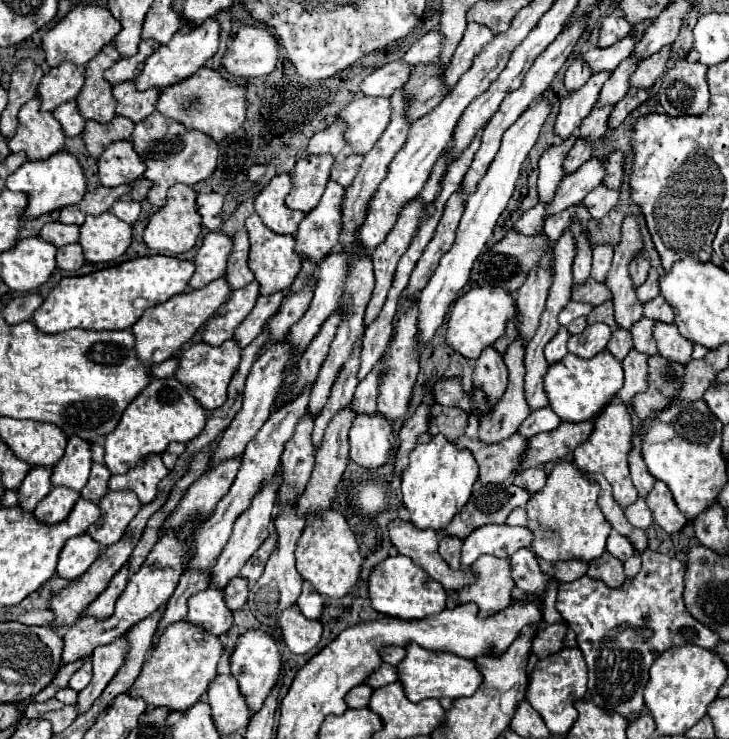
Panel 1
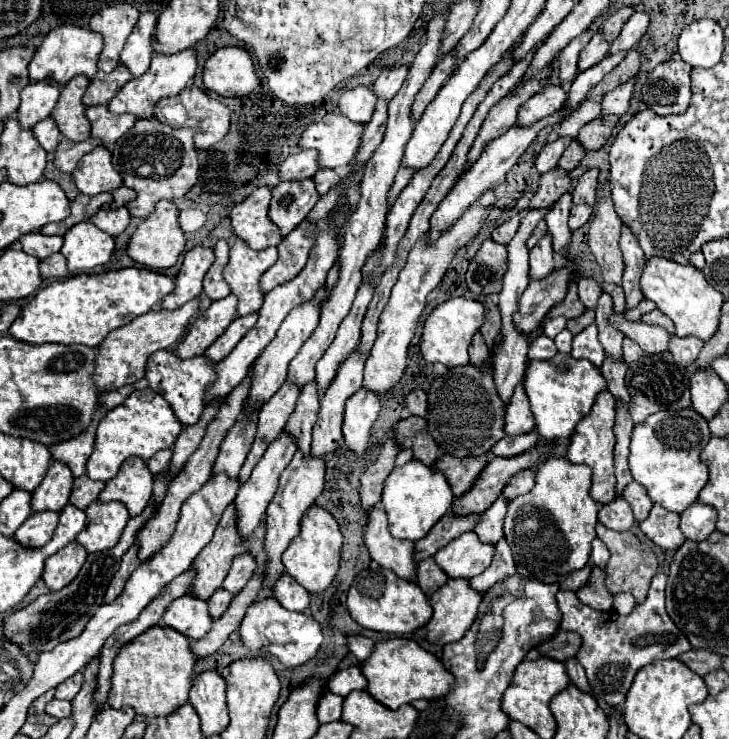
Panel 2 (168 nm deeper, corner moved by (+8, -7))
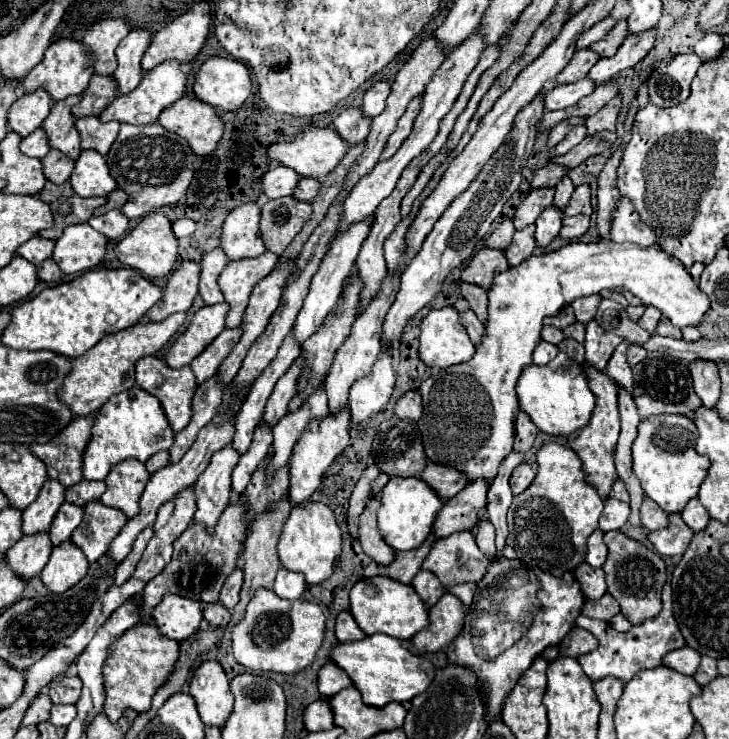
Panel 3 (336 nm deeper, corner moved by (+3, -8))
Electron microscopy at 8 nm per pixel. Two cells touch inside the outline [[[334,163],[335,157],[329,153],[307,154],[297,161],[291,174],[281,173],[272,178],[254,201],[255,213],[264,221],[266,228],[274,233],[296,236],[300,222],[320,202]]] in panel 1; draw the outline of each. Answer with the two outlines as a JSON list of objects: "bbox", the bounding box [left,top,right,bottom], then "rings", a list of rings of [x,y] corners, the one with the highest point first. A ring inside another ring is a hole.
[{"bbox":[286,154,335,211],"rings":[[[315,154],[301,157],[291,172],[292,187],[286,196],[286,205],[290,210],[312,211],[322,197],[335,163],[335,157]]]},{"bbox":[255,173,307,236],"rings":[[[281,173],[276,175],[263,191],[255,198],[255,213],[261,217],[267,229],[274,233],[296,236],[300,222],[307,213],[290,210],[286,205],[286,196],[292,187],[291,174]]]}]

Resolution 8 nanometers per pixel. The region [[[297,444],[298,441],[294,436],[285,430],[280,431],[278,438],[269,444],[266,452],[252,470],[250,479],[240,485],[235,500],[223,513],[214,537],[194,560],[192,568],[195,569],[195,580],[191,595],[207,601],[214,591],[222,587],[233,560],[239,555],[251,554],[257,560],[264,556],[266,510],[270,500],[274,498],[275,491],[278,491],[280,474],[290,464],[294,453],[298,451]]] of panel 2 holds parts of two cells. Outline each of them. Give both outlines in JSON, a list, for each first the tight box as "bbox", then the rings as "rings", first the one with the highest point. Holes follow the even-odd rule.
[{"bbox":[233,430,298,537],"rings":[[[285,430],[280,431],[278,438],[269,444],[266,452],[264,452],[264,455],[262,455],[262,458],[252,470],[250,479],[240,485],[240,489],[238,489],[233,502],[236,503],[237,527],[241,537],[249,537],[264,519],[270,500],[274,498],[275,491],[278,491],[280,474],[282,474],[286,466],[290,464],[294,453],[298,451],[297,444],[298,441],[294,436],[288,434]]]},{"bbox":[191,503,265,601],"rings":[[[236,503],[228,505],[223,513],[222,519],[216,528],[214,537],[208,545],[200,551],[198,557],[194,560],[193,569],[195,569],[195,580],[191,595],[197,596],[200,600],[207,601],[212,593],[222,587],[222,584],[232,567],[233,560],[239,555],[251,554],[253,558],[260,560],[264,556],[265,545],[265,519],[263,519],[257,529],[247,538],[241,537],[237,527],[237,509]]]}]

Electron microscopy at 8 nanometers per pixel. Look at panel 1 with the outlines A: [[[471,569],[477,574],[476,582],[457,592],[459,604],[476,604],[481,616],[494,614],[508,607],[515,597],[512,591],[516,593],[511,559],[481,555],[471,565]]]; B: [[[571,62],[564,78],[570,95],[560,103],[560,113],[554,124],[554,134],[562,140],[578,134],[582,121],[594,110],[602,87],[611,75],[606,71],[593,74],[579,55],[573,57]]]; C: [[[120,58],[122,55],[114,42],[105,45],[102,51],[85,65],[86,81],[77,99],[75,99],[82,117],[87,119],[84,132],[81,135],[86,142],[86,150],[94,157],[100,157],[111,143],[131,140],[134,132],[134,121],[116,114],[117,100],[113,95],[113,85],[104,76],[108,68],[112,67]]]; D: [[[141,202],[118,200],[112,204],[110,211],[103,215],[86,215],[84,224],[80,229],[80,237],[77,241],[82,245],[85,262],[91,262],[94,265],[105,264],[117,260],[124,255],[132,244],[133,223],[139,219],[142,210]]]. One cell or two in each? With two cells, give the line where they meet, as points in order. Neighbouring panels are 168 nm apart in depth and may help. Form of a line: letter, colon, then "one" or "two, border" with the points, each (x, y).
A: one
B: two, border (592, 73), (583, 86), (570, 93)
C: two, border (116, 115), (107, 122), (99, 122), (93, 119), (87, 120)
D: two, border (110, 212), (113, 212), (119, 218), (132, 225)

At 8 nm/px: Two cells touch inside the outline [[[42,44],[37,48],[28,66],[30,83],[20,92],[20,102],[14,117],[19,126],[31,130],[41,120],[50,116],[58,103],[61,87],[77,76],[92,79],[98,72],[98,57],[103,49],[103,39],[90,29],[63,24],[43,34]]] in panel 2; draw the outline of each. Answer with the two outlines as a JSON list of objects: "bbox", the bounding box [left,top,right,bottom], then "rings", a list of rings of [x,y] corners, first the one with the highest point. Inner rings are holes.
[{"bbox":[28,24,103,87],"rings":[[[63,24],[43,35],[42,44],[37,48],[28,66],[30,83],[46,80],[64,87],[77,76],[92,79],[98,72],[98,57],[103,49],[103,39],[100,34],[80,26]]]},{"bbox":[14,81,61,130],"rings":[[[51,81],[29,83],[20,92],[20,102],[14,117],[19,126],[31,130],[41,120],[50,116],[58,103],[61,86]]]}]

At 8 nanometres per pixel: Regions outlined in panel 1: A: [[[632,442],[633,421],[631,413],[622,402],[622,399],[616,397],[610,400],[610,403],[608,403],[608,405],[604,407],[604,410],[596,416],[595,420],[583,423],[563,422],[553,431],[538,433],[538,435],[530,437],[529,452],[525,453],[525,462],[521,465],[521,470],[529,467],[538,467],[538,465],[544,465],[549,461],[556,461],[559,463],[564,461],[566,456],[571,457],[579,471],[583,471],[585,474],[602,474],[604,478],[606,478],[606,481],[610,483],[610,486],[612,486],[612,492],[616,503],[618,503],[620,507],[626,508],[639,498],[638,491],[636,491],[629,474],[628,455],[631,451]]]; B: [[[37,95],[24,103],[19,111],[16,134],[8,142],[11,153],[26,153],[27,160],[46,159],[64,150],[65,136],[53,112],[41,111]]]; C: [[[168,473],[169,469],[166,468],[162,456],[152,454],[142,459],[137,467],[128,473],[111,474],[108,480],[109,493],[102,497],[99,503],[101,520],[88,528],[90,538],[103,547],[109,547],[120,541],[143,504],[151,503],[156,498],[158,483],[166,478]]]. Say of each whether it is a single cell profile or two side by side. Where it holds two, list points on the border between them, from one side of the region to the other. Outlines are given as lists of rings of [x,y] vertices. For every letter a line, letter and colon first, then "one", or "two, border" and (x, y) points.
A: two, border (594, 420), (594, 428), (589, 437), (572, 452), (571, 457)
B: one
C: two, border (109, 490), (129, 489), (143, 503)

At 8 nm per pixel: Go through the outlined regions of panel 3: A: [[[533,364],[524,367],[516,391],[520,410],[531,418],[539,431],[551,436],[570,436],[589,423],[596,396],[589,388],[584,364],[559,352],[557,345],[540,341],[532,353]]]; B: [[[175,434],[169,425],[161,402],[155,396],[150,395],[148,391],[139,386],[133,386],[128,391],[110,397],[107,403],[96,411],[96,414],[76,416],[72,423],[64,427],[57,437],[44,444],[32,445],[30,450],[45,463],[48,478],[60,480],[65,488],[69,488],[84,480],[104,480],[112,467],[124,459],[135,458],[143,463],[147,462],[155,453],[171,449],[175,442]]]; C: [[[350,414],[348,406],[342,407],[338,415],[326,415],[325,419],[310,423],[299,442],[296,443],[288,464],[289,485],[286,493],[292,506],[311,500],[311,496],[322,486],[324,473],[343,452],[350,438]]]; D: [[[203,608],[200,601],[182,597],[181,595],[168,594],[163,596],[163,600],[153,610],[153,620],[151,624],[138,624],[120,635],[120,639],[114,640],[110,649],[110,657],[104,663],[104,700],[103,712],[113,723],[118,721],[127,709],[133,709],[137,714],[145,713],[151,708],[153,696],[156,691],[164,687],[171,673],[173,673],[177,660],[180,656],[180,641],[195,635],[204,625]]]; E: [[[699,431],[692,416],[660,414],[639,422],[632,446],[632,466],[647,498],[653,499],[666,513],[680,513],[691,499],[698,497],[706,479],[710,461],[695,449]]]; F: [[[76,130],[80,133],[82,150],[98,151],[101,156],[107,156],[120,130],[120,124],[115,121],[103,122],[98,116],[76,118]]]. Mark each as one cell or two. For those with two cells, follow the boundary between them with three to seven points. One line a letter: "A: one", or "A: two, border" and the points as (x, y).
A: two, border (560, 352), (545, 364), (533, 363)
B: two, border (95, 414), (90, 438), (82, 454), (81, 471), (84, 479)
C: one
D: two, border (154, 622), (165, 635), (179, 642)
E: one
F: one

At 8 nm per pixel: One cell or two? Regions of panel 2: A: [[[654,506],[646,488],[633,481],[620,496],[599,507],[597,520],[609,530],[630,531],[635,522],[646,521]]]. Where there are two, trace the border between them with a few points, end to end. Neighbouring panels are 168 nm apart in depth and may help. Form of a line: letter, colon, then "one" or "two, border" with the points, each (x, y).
A: two, border (621, 495), (630, 506), (633, 518), (636, 521)

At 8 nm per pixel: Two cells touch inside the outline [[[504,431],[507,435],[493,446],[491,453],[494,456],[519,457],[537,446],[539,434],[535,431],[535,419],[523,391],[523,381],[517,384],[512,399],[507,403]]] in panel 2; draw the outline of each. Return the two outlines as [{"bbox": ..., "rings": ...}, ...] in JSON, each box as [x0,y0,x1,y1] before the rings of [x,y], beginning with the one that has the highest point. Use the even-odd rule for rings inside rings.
[{"bbox":[504,381,535,437],"rings":[[[523,381],[517,384],[512,399],[507,403],[504,431],[510,437],[521,437],[521,434],[535,431],[535,419],[523,391]]]},{"bbox":[491,431,539,458],"rings":[[[532,431],[529,434],[521,434],[521,437],[510,437],[506,435],[502,441],[497,442],[493,446],[491,453],[500,458],[519,457],[533,447],[537,446],[536,442],[539,440],[539,434]]]}]

